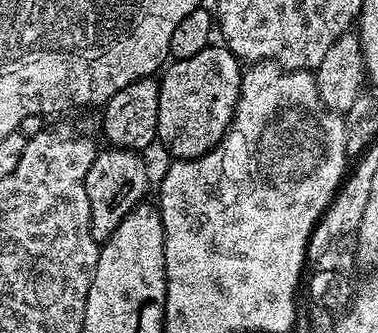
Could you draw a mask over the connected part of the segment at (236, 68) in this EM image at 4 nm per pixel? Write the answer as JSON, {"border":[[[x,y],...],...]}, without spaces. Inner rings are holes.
{"border":[[[207,45],[203,51],[189,59],[172,61],[159,82],[157,138],[160,143],[163,141],[172,159],[199,158],[209,152],[222,140],[233,120],[239,89],[243,83],[244,67],[226,45],[218,45]]]}

